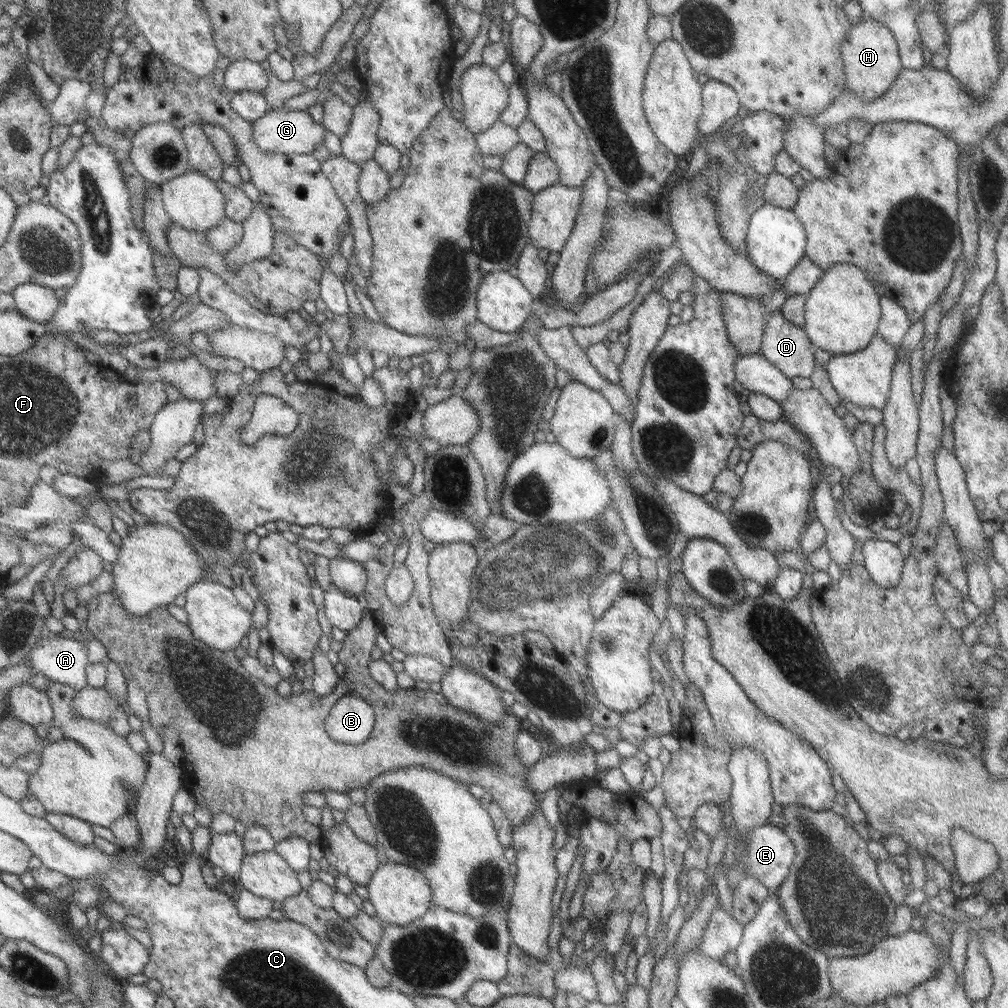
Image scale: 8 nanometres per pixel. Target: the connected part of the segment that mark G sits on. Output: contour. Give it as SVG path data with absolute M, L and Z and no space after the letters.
M275 108L254 122L253 139L260 150L269 154L306 155L315 152L315 148L323 143L325 129L325 126L312 118L309 112Z

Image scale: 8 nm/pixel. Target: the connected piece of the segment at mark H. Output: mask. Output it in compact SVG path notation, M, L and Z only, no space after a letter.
M862 19L845 32L839 54L843 65L843 89L865 102L883 95L902 69L893 35L885 25L871 19Z

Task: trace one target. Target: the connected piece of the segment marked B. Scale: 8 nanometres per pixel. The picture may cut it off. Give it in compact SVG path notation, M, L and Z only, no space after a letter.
M357 691L345 695L335 703L325 728L333 740L345 744L363 744L373 732L377 712Z

